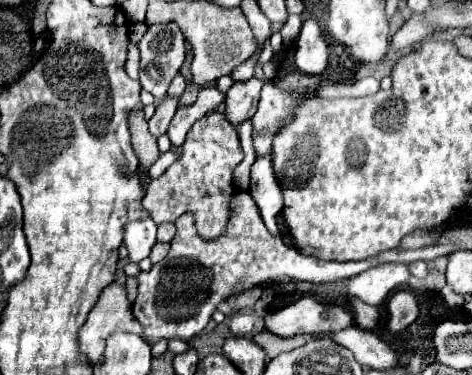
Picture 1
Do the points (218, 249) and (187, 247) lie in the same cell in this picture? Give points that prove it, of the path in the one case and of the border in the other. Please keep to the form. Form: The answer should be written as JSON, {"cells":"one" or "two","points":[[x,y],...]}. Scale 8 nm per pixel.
{"cells":"one","points":[[214,257],[196,251]]}

